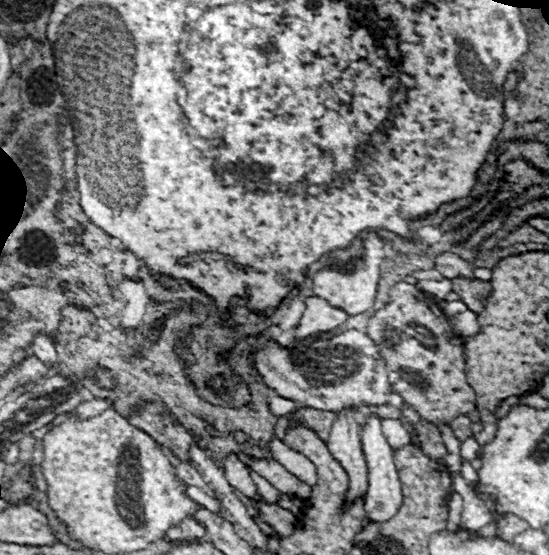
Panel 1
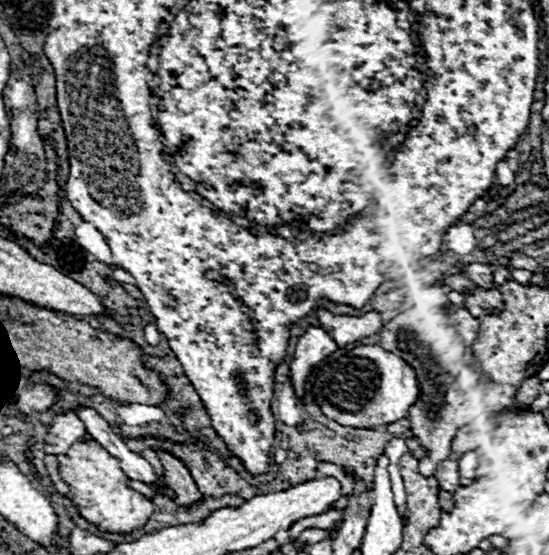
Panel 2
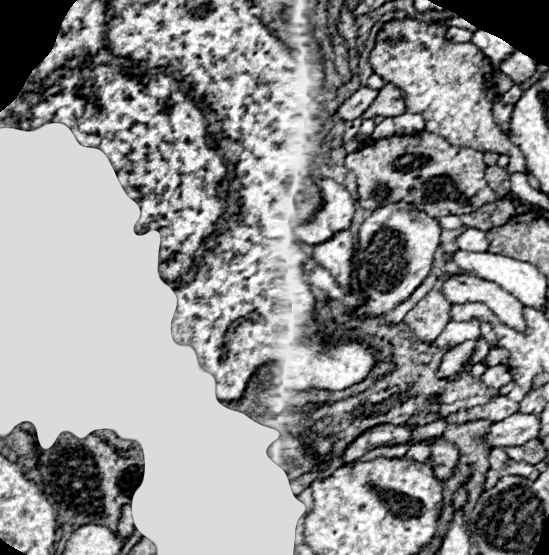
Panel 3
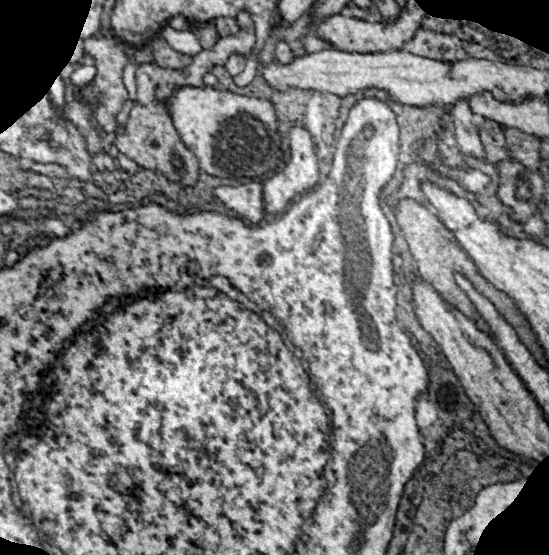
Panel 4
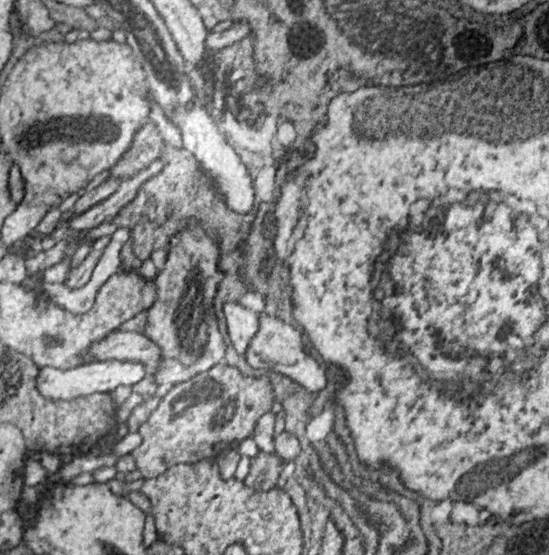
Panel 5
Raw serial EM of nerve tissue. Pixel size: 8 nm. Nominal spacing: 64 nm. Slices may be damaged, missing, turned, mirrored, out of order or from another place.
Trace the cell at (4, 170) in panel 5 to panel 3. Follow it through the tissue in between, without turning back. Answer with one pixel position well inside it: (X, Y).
(502, 466)

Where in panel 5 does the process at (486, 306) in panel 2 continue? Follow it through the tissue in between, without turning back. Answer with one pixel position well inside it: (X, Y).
(263, 470)

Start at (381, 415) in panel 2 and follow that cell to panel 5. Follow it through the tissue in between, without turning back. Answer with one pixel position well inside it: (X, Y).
(180, 323)

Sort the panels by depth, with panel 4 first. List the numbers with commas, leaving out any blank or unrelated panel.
4, 2, 3, 1, 5

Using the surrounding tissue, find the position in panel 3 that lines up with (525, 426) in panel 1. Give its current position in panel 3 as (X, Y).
(524, 120)

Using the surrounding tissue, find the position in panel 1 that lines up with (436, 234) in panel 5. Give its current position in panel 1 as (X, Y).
(229, 117)

